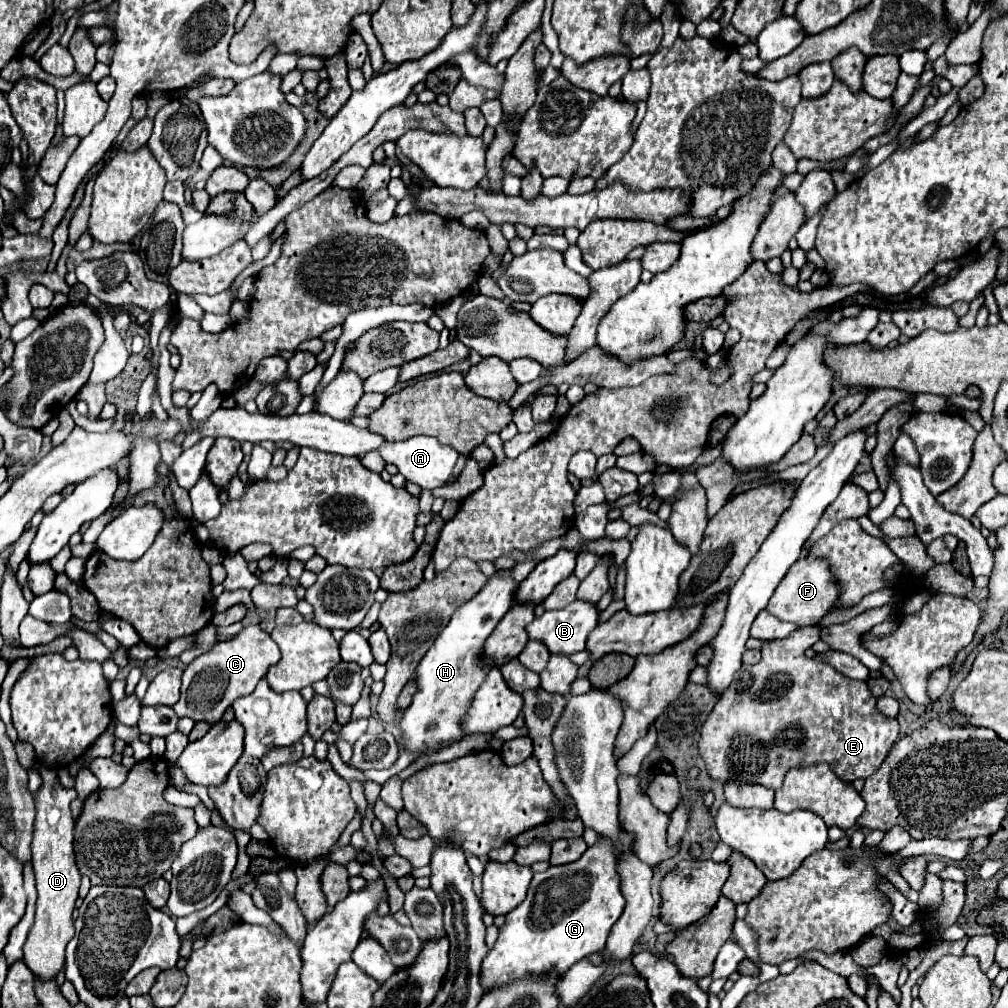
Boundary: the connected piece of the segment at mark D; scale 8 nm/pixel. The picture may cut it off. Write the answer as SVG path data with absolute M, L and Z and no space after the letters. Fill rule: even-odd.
M39 762L37 772L41 776L41 788L35 792L35 828L33 828L33 872L37 882L37 910L35 910L35 924L29 930L27 942L25 942L25 964L31 968L33 974L37 974L43 980L55 978L57 972L65 964L65 946L69 938L73 938L73 908L79 892L81 874L75 864L75 852L73 852L73 828L75 822L71 818L69 804L77 798L77 792L73 788L63 788L59 784L57 772ZM51 812L57 812L55 820Z

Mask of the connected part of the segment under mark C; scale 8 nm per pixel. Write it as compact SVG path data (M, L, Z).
M247 626L231 640L217 642L209 652L195 658L183 672L181 698L173 706L177 716L189 716L195 722L217 724L225 710L241 696L251 694L257 682L267 674L269 666L279 662L277 644L259 626Z

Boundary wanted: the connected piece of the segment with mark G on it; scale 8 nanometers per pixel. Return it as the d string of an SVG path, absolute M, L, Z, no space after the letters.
M621 830L621 834L617 836L617 844L613 844L611 838L599 838L593 846L589 846L583 852L579 860L557 868L551 866L549 870L535 874L527 898L505 916L505 924L499 928L499 938L481 964L483 990L491 990L499 984L505 984L507 980L521 978L529 972L561 974L581 958L587 958L597 950L603 950L611 926L619 920L627 904L621 894L621 876L617 872L617 862L621 862L623 854L633 852L633 842L633 834Z

